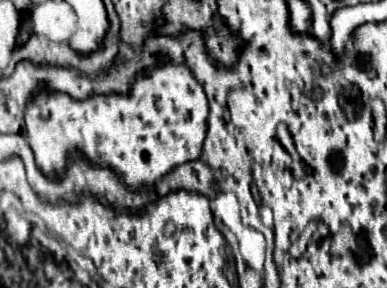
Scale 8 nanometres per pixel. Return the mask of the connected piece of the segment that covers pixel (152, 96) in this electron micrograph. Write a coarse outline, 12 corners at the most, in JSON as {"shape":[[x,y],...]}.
{"shape":[[185,65],[131,93],[39,93],[47,177],[87,159],[139,189],[201,157],[209,105]]}

